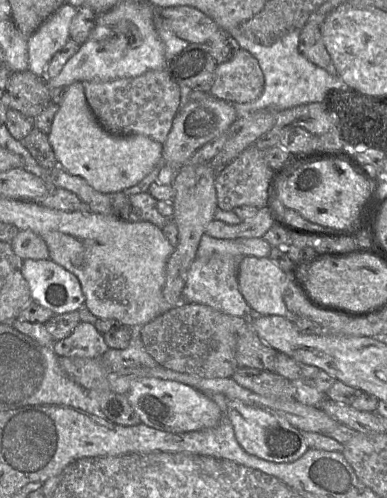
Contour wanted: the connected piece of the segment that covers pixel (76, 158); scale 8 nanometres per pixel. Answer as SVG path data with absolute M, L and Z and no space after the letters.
M74 82L67 87L48 140L59 167L71 175L83 178L102 193L121 192L132 187L162 164L162 143L141 134L113 135L100 125L87 103L82 82Z

